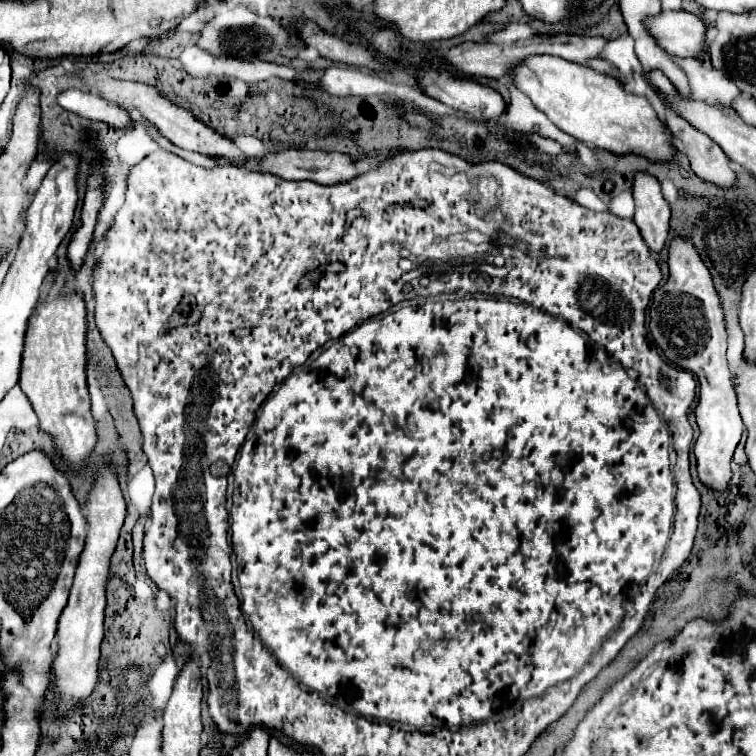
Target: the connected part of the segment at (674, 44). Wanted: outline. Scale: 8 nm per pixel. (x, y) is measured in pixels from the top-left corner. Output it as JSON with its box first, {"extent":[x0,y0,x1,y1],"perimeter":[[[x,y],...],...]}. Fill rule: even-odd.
{"extent":[645,11,707,57],"perimeter":[[[661,11],[661,15],[651,15],[645,19],[649,33],[657,43],[669,51],[669,55],[677,57],[697,57],[701,51],[707,49],[707,25],[693,13],[687,11]]]}

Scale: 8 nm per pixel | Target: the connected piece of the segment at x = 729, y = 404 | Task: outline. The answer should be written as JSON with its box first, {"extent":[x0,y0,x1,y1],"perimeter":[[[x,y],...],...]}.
{"extent":[649,237,743,491],"perimeter":[[[675,237],[671,241],[667,263],[669,279],[663,287],[657,287],[651,297],[649,333],[671,363],[697,375],[701,389],[699,403],[695,407],[699,437],[693,447],[697,457],[697,475],[711,489],[725,491],[731,481],[731,459],[743,433],[743,421],[737,409],[737,399],[725,357],[727,331],[723,309],[709,269],[689,239]]]}

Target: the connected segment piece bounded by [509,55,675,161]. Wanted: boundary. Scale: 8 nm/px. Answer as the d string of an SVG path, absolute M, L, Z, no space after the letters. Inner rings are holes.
M531 55L509 71L513 85L531 99L561 131L581 143L605 149L617 155L641 153L653 161L669 161L675 155L673 137L657 119L645 97L627 93L621 83L609 75L597 73L553 55Z

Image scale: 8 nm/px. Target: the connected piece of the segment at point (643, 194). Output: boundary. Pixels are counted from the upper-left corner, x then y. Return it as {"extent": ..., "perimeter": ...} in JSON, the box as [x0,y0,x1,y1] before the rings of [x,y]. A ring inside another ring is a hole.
{"extent":[633,171,671,253],"perimeter":[[[637,171],[633,181],[633,199],[635,199],[633,221],[639,227],[647,247],[659,253],[665,245],[669,233],[669,217],[671,217],[659,181],[649,173]]]}

